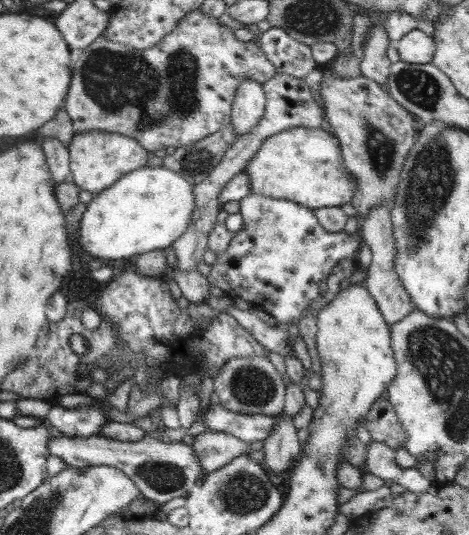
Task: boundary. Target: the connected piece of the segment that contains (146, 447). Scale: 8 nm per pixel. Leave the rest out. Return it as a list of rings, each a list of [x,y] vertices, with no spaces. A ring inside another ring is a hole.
[[[151,433],[145,435],[141,441],[121,441],[107,438],[103,435],[93,435],[91,437],[79,437],[75,439],[71,439],[71,437],[65,435],[62,437],[50,436],[47,441],[47,446],[49,446],[50,455],[61,457],[66,465],[77,469],[77,471],[81,471],[81,469],[93,465],[107,465],[121,470],[133,481],[137,488],[139,488],[143,496],[160,505],[171,501],[171,499],[175,499],[175,497],[184,497],[202,479],[203,468],[201,468],[199,460],[195,458],[193,448],[191,448],[190,445],[185,444],[183,441],[175,443],[155,439],[151,436]]]

